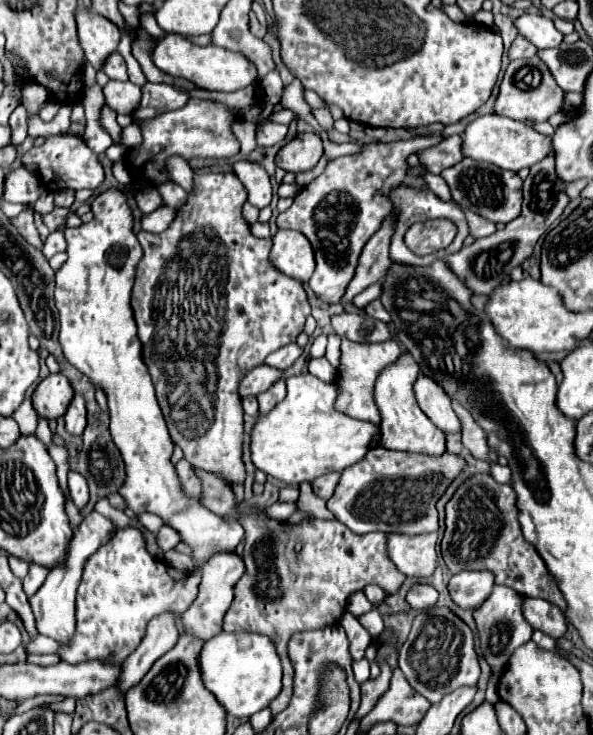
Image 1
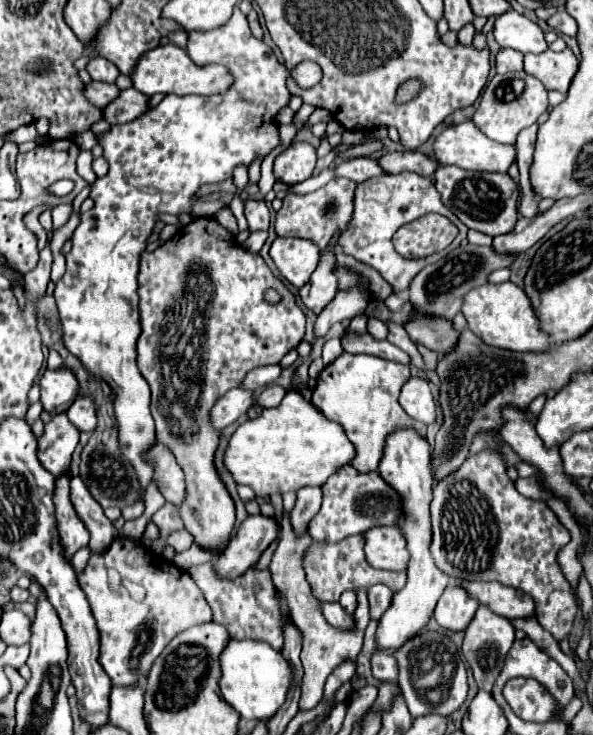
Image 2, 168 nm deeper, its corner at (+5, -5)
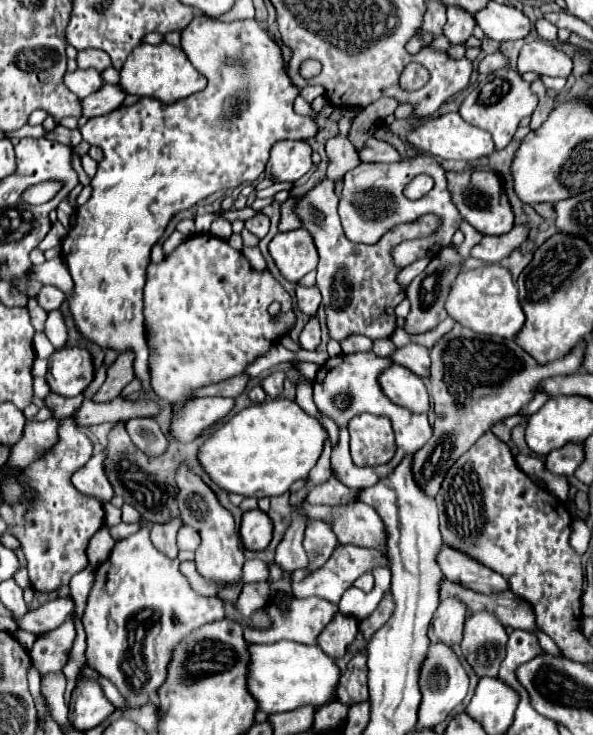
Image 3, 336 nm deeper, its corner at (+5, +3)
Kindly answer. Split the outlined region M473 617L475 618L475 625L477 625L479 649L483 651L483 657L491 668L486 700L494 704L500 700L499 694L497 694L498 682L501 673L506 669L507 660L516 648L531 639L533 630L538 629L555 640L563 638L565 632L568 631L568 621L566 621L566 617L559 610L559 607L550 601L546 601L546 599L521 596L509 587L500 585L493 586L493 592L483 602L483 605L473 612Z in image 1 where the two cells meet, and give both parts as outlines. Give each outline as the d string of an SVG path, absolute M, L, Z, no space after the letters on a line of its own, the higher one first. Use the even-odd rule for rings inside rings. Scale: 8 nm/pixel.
M494 585L493 592L491 592L489 598L473 612L475 625L477 625L477 635L479 636L479 649L483 651L483 657L485 657L485 661L489 663L491 668L486 691L486 700L490 703L495 704L500 700L499 694L497 694L498 682L501 673L506 669L507 660L516 648L531 639L534 630L531 628L531 624L523 618L520 608L521 600L522 596L516 594L509 587Z
M522 596L520 608L523 618L534 630L538 629L555 640L563 638L565 632L568 631L568 621L564 613L546 599Z

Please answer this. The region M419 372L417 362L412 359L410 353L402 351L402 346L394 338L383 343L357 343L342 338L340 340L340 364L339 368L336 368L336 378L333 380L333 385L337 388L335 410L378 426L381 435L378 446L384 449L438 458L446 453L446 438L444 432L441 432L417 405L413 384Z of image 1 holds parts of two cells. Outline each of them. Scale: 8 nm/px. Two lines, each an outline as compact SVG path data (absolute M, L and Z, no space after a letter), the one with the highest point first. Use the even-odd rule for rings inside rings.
M342 338L340 340L340 364L339 368L336 368L336 378L333 380L333 385L337 388L335 410L379 427L381 414L375 404L375 383L382 371L398 362L403 354L402 346L394 338L383 343L357 343Z
M406 352L392 366L386 367L379 375L374 388L375 404L381 414L380 442L378 446L387 450L410 452L412 454L428 455L428 458L438 458L446 453L446 438L444 432L429 420L427 415L417 405L413 393L413 384L419 376L420 368Z

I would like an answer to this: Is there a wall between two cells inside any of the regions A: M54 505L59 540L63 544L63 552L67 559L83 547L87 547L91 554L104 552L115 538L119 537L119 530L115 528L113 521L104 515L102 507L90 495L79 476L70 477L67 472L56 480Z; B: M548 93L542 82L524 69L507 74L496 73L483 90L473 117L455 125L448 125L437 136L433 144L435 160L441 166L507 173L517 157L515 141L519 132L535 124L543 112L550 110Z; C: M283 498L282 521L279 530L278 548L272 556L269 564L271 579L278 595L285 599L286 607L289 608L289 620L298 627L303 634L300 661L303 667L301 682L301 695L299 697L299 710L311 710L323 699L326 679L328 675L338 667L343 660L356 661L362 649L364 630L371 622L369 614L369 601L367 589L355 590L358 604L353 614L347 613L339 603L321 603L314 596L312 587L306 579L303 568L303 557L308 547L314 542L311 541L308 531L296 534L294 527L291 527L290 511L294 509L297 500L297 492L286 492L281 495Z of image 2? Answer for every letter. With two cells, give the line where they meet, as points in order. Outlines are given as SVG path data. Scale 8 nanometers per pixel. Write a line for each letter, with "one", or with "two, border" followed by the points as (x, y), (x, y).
A: two, border (69, 476), (68, 491), (70, 501), (77, 517), (83, 523), (88, 533), (87, 546)
B: two, border (471, 119), (487, 137), (498, 142), (514, 145)
C: two, border (321, 603), (319, 605), (321, 614), (328, 623), (338, 629), (353, 630), (353, 614)

